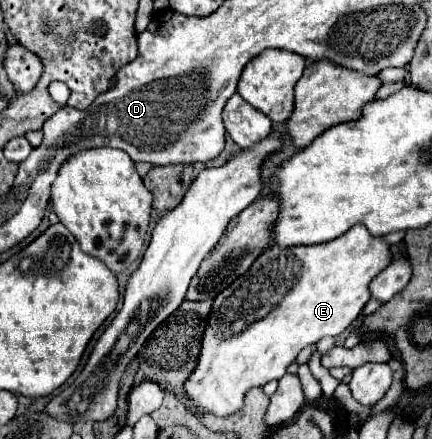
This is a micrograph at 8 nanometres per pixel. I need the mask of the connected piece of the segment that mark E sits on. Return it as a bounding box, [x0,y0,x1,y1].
[183,227,391,417]

